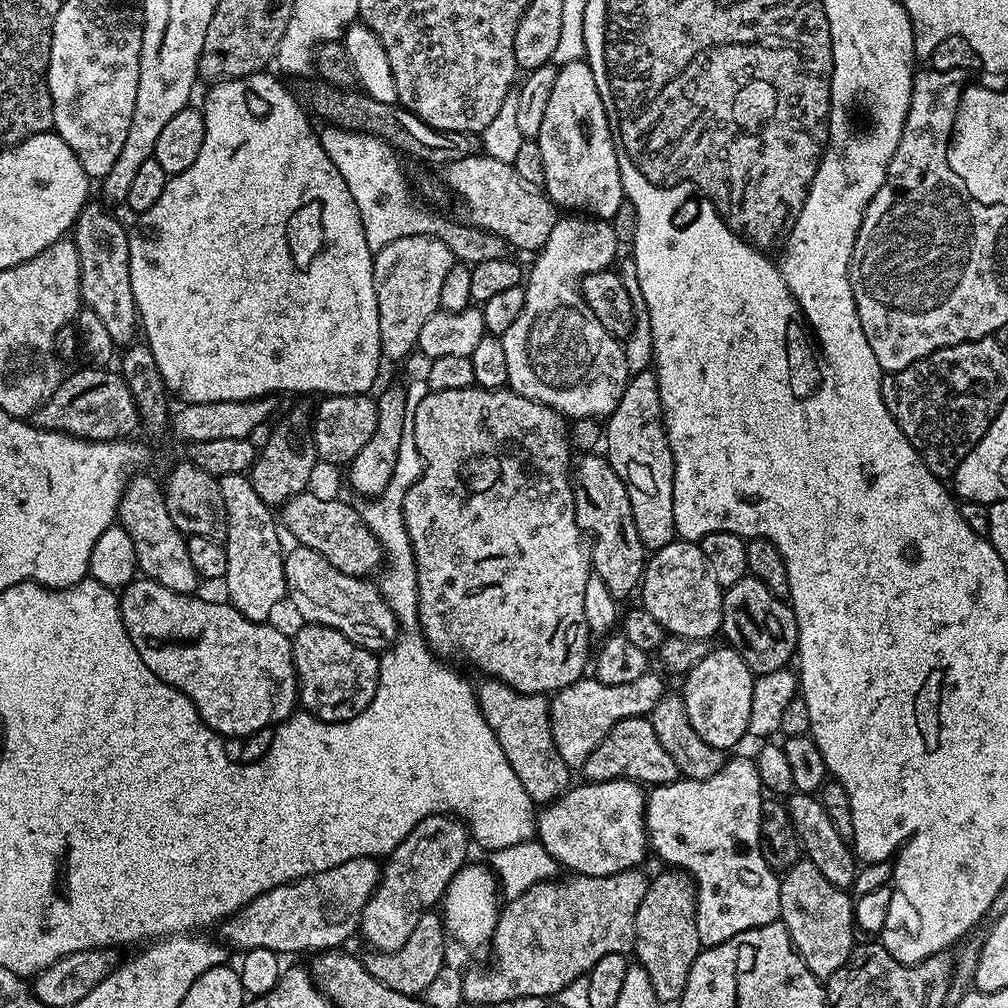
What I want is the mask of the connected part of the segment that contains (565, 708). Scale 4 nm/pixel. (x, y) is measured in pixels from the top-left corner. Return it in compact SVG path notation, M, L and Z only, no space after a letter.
M656 670L642 674L642 678L634 678L634 682L622 682L622 686L606 686L595 678L581 678L555 693L550 700L554 746L558 746L558 754L562 754L562 762L566 762L568 769L583 769L586 758L594 754L594 746L598 746L618 722L635 716L647 717L658 698L664 696L663 678Z

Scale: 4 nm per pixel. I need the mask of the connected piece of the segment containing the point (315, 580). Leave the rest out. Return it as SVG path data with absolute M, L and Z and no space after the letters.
M299 546L287 549L284 557L284 573L288 587L287 599L290 604L292 600L297 614L301 616L299 618L301 621L330 626L334 630L346 634L346 638L350 638L350 642L361 644L366 650L377 654L383 653L385 648L391 648L396 643L398 639L396 615L394 610L390 610L390 606L382 598L379 587L371 579L343 573L342 570L338 570L338 567L332 566L322 554L318 554L317 550Z

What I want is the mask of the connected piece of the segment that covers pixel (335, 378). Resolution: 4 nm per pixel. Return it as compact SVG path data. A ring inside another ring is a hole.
M271 71L255 72L242 78L233 80L221 80L213 83L208 92L208 101L202 104L204 121L206 122L206 142L202 142L202 151L194 161L194 166L190 170L182 170L182 174L169 179L166 190L162 190L162 198L150 206L150 210L139 213L140 225L131 229L130 246L130 286L134 290L134 302L138 313L138 324L142 329L143 339L148 345L148 349L154 354L154 362L158 362L158 370L164 379L164 387L169 393L181 396L184 404L197 404L198 402L234 402L235 400L258 400L261 398L275 397L275 392L320 392L321 397L325 396L363 396L371 393L372 383L376 380L376 375L380 372L382 365L382 353L380 350L380 331L378 330L378 298L374 294L374 278L372 277L372 261L374 254L366 242L366 234L362 226L362 218L358 214L358 206L350 194L350 186L346 186L346 178L338 174L338 166L330 162L326 150L322 150L322 142L317 129L312 129L309 113L305 105L300 105L296 101L296 96L279 80L279 75L271 76Z

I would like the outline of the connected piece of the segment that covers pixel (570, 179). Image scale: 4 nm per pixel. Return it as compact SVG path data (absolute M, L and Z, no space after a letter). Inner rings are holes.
M587 59L566 62L559 65L554 78L554 90L550 90L550 102L546 102L546 114L542 114L542 130L538 141L545 162L543 191L560 210L571 210L576 214L587 214L592 218L611 221L618 212L618 206L626 199L620 167L616 157L616 147L612 141L612 131L602 106L602 94L598 94L598 82L590 70Z

